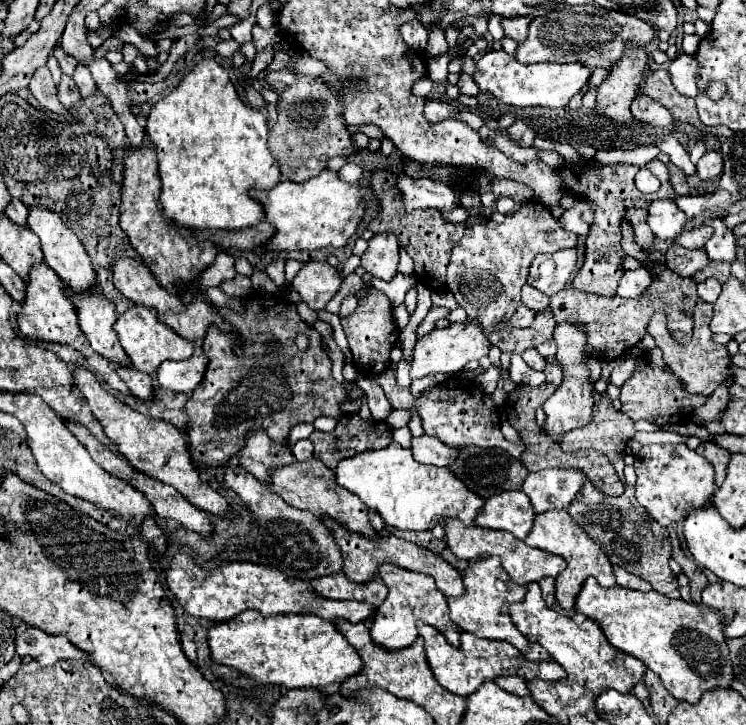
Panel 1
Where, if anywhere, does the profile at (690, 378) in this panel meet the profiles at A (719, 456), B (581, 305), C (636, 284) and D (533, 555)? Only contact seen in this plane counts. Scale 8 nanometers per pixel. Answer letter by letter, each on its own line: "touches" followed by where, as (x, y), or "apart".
A: apart
B: touches (668, 328)
C: apart
D: apart

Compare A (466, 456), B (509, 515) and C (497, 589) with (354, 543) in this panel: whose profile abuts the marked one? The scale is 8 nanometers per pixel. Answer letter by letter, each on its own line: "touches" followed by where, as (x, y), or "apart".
A: apart
B: apart
C: touches (463, 588)

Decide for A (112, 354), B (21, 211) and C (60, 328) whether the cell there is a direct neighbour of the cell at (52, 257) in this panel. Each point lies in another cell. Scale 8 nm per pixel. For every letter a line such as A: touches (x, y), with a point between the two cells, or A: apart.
A: touches (78, 292)
B: touches (27, 216)
C: touches (55, 272)

